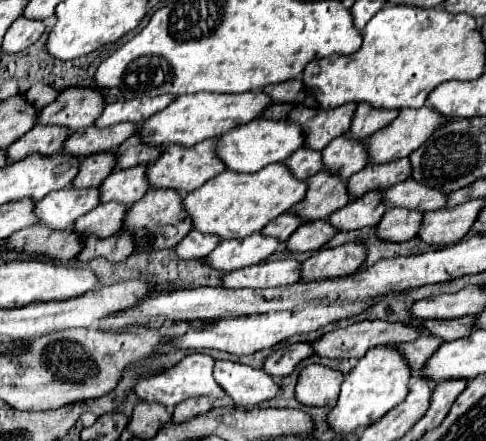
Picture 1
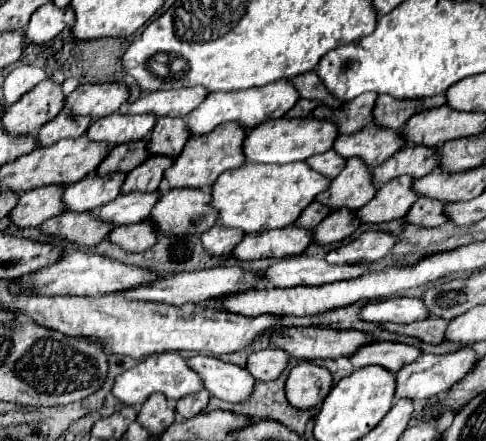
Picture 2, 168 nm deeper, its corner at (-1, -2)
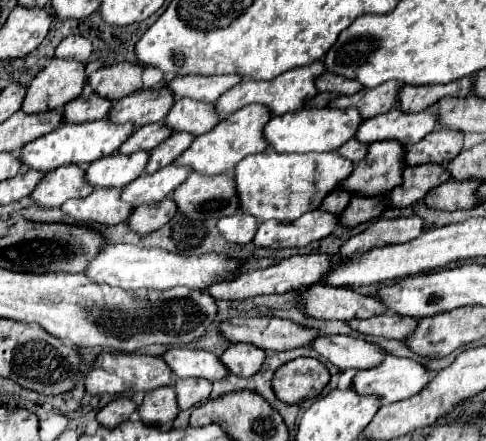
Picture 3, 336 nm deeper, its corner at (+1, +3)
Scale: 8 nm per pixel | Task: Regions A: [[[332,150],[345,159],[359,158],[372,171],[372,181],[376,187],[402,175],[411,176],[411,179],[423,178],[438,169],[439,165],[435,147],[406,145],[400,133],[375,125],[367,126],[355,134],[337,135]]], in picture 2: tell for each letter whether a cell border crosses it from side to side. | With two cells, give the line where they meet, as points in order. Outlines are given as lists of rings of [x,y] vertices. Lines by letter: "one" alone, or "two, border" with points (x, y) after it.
A: two, border (405, 144), (379, 163), (372, 171)

